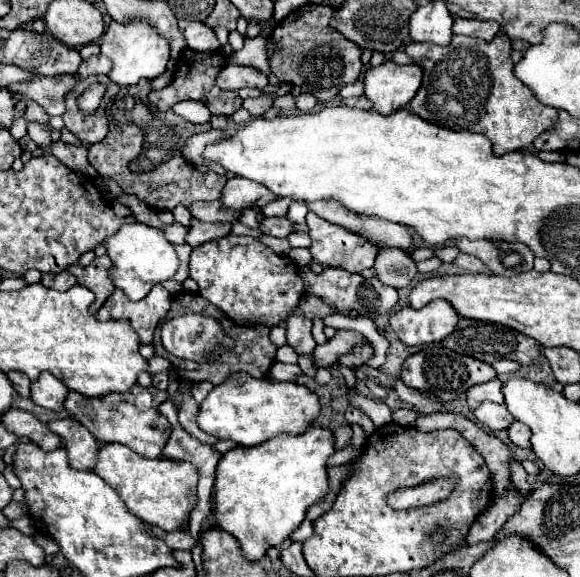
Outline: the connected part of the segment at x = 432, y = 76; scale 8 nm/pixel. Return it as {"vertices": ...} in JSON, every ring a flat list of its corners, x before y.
{"vertices":[[499,31,489,43,475,37,453,35,453,41,445,47,435,43,409,45,411,57,423,67,423,83,409,101,411,111,441,127,455,131,469,129,487,135,495,155,525,149,535,137,555,125,557,109,539,103,513,75,511,51,511,39,505,31]]}

